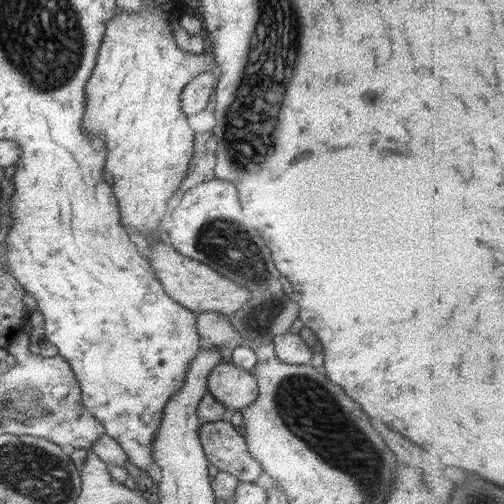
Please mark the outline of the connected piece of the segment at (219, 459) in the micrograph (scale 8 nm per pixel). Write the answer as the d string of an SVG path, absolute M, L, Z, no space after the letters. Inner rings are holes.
M230 421L202 422L200 442L209 463L218 470L235 476L239 482L254 483L263 473L242 437Z

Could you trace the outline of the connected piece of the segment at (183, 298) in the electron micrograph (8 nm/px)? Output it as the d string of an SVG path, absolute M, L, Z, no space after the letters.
M162 241L159 244L151 244L149 247L150 255L146 258L154 268L158 280L162 282L164 292L172 300L190 309L195 314L210 311L223 315L234 315L254 295L254 292L232 282L226 276L218 274L212 270L212 267L180 254L172 246L167 246Z

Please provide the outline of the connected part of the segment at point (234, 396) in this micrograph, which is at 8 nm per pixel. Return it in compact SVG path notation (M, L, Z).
M220 362L208 374L208 392L224 408L242 411L258 398L258 385L251 372Z

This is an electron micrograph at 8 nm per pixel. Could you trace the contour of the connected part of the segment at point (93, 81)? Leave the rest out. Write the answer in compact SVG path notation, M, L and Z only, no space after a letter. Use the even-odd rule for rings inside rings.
M145 6L141 11L127 11L124 9L117 8L114 17L106 23L106 33L104 33L104 40L102 45L100 45L100 50L98 51L98 58L96 61L96 66L92 71L92 76L87 80L85 86L86 95L86 107L85 107L85 116L83 119L83 132L89 137L98 137L105 140L106 149L107 149L107 160L104 164L105 173L112 175L114 179L114 186L112 186L113 194L117 198L119 213L121 216L121 223L124 226L132 226L138 230L141 234L152 237L154 234L155 228L165 227L167 225L168 214L167 214L167 203L170 198L176 195L182 180L186 178L188 166L190 160L194 153L194 135L192 128L188 124L186 114L182 111L180 106L180 94L184 90L184 86L194 80L196 76L200 76L202 72L206 70L212 70L214 66L215 57L213 53L202 53L199 55L194 55L191 52L186 52L182 50L174 41L174 33L172 33L172 27L170 24L171 18L164 13L162 8L159 6L155 8L149 8Z

